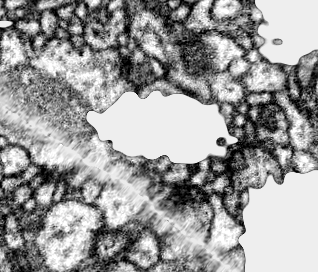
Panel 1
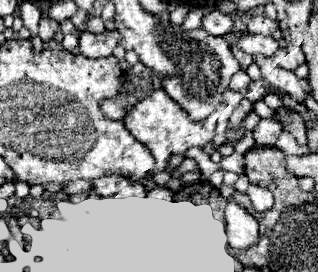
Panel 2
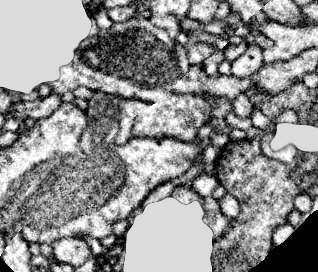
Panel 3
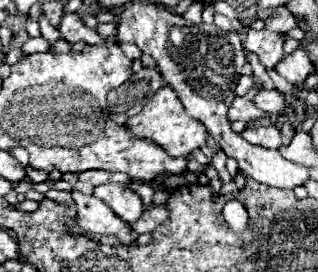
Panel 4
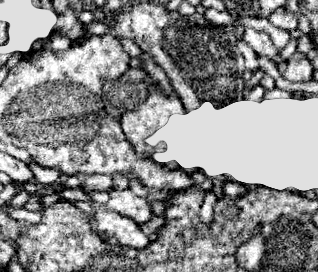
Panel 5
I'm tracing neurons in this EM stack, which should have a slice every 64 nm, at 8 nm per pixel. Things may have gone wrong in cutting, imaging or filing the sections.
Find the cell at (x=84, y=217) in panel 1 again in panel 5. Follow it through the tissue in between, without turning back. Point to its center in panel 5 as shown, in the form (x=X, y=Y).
(x=128, y=233)

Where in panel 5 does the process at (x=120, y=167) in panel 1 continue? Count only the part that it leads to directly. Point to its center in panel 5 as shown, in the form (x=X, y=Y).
(x=95, y=183)

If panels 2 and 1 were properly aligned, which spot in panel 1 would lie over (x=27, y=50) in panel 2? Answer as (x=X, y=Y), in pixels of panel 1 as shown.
(x=30, y=37)

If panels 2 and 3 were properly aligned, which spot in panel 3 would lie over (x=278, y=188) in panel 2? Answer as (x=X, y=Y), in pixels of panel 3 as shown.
(x=290, y=101)

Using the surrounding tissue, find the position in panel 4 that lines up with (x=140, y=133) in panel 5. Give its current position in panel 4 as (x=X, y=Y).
(x=138, y=131)

